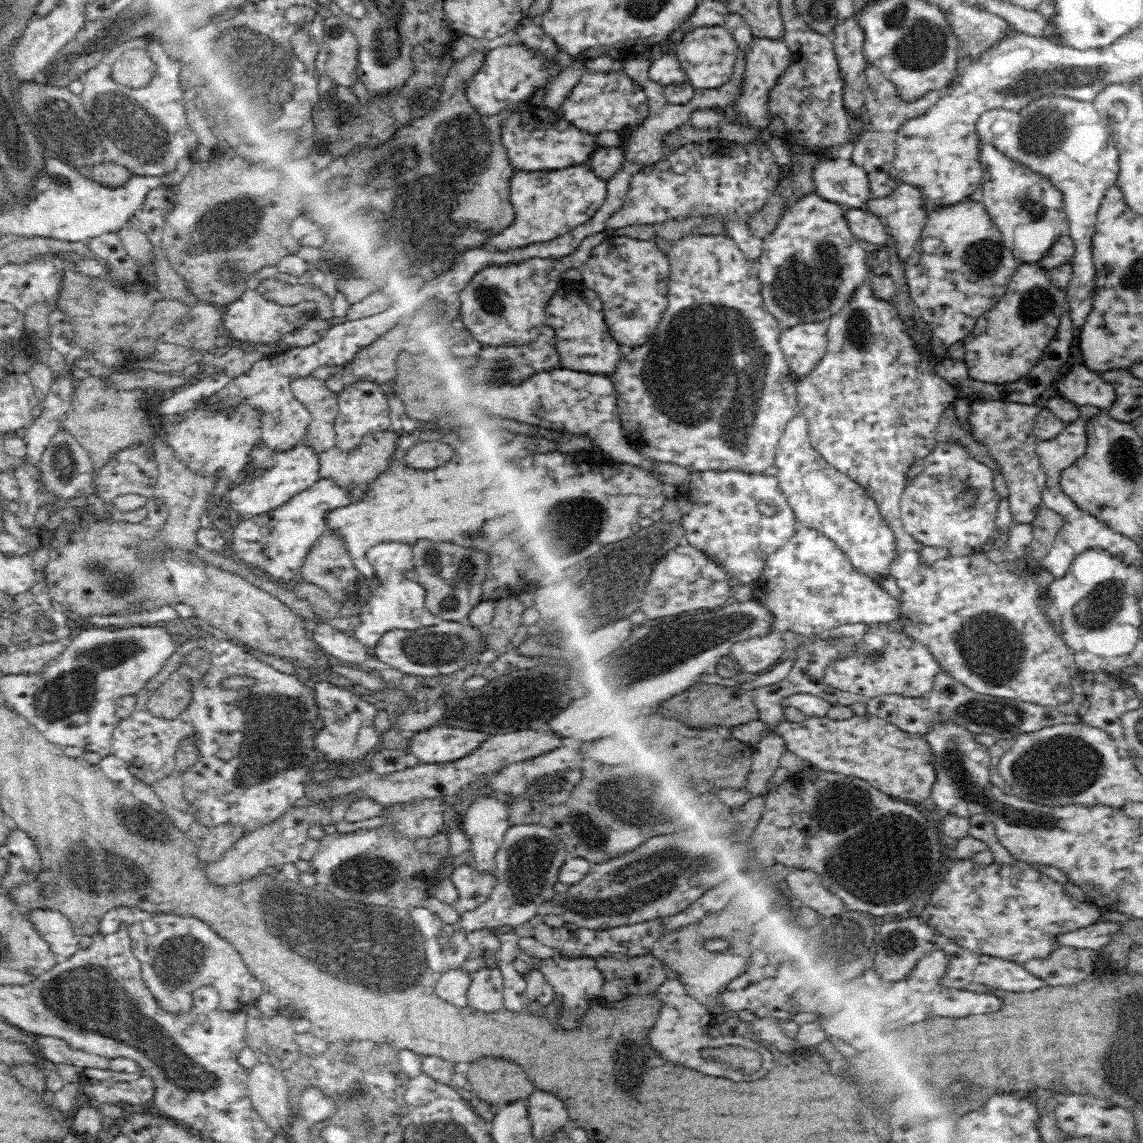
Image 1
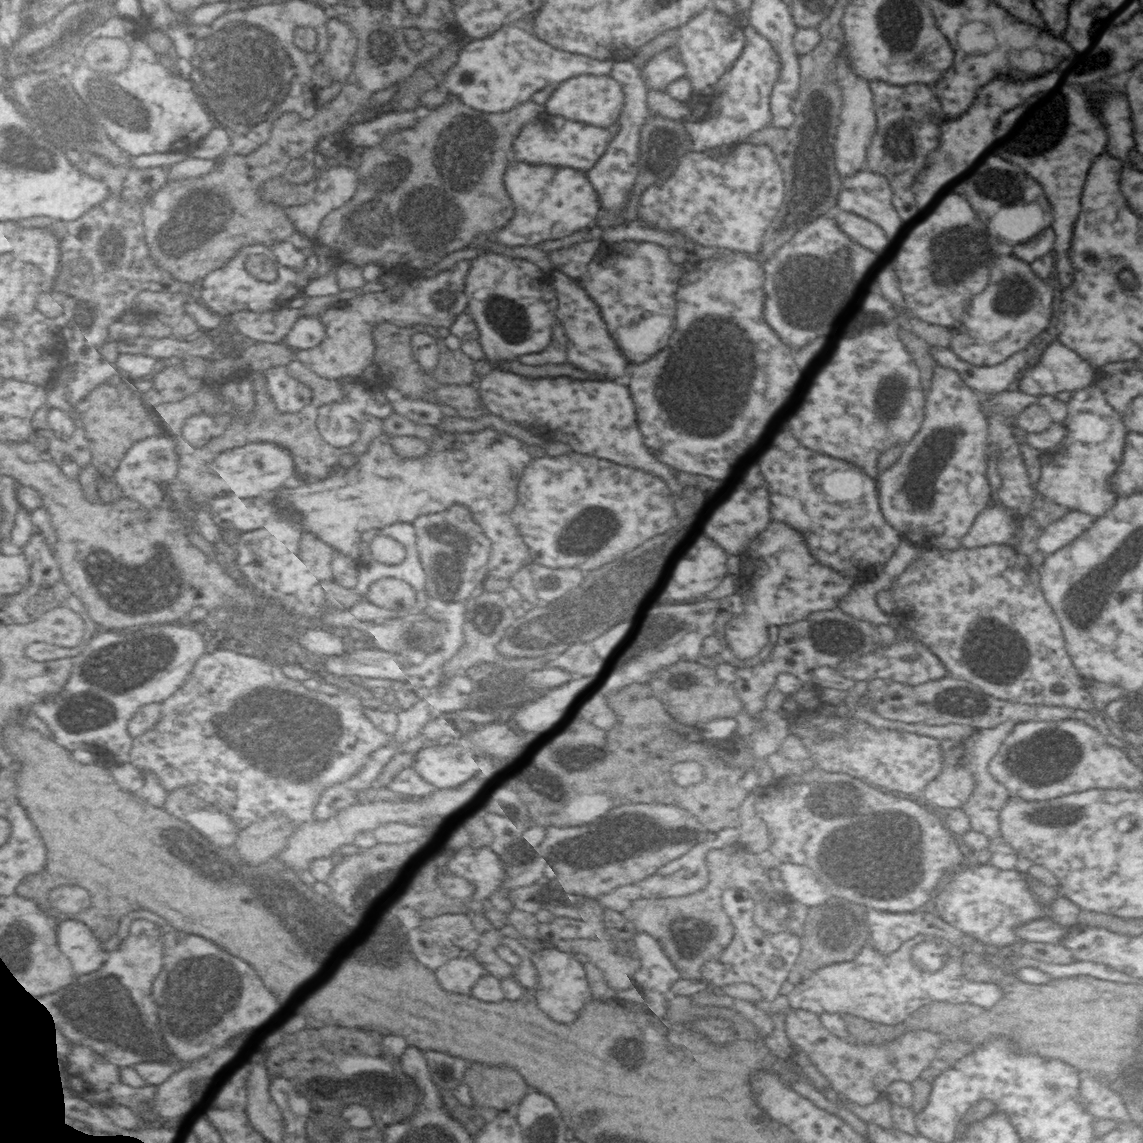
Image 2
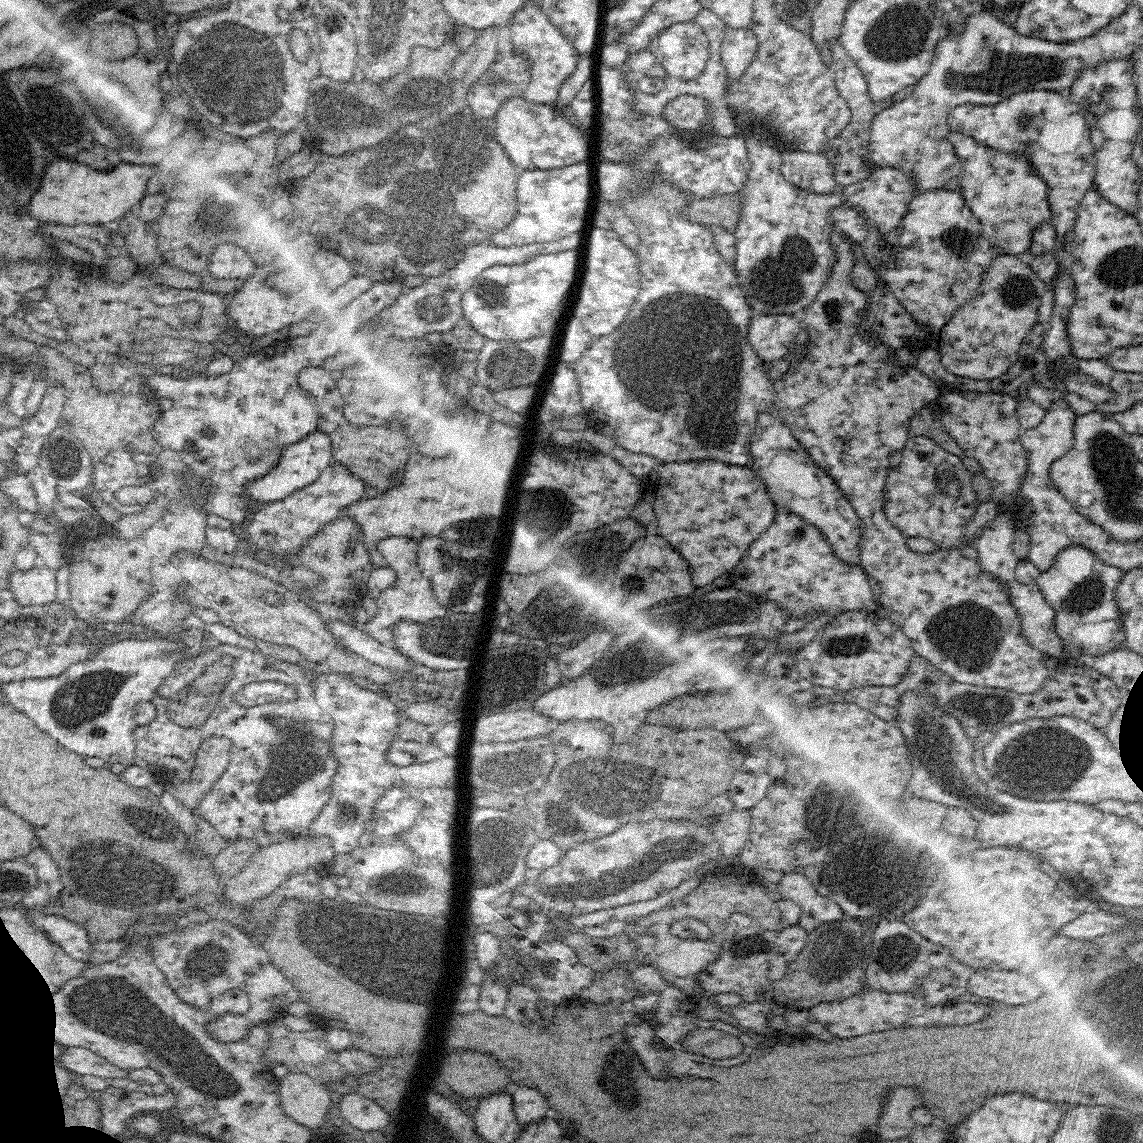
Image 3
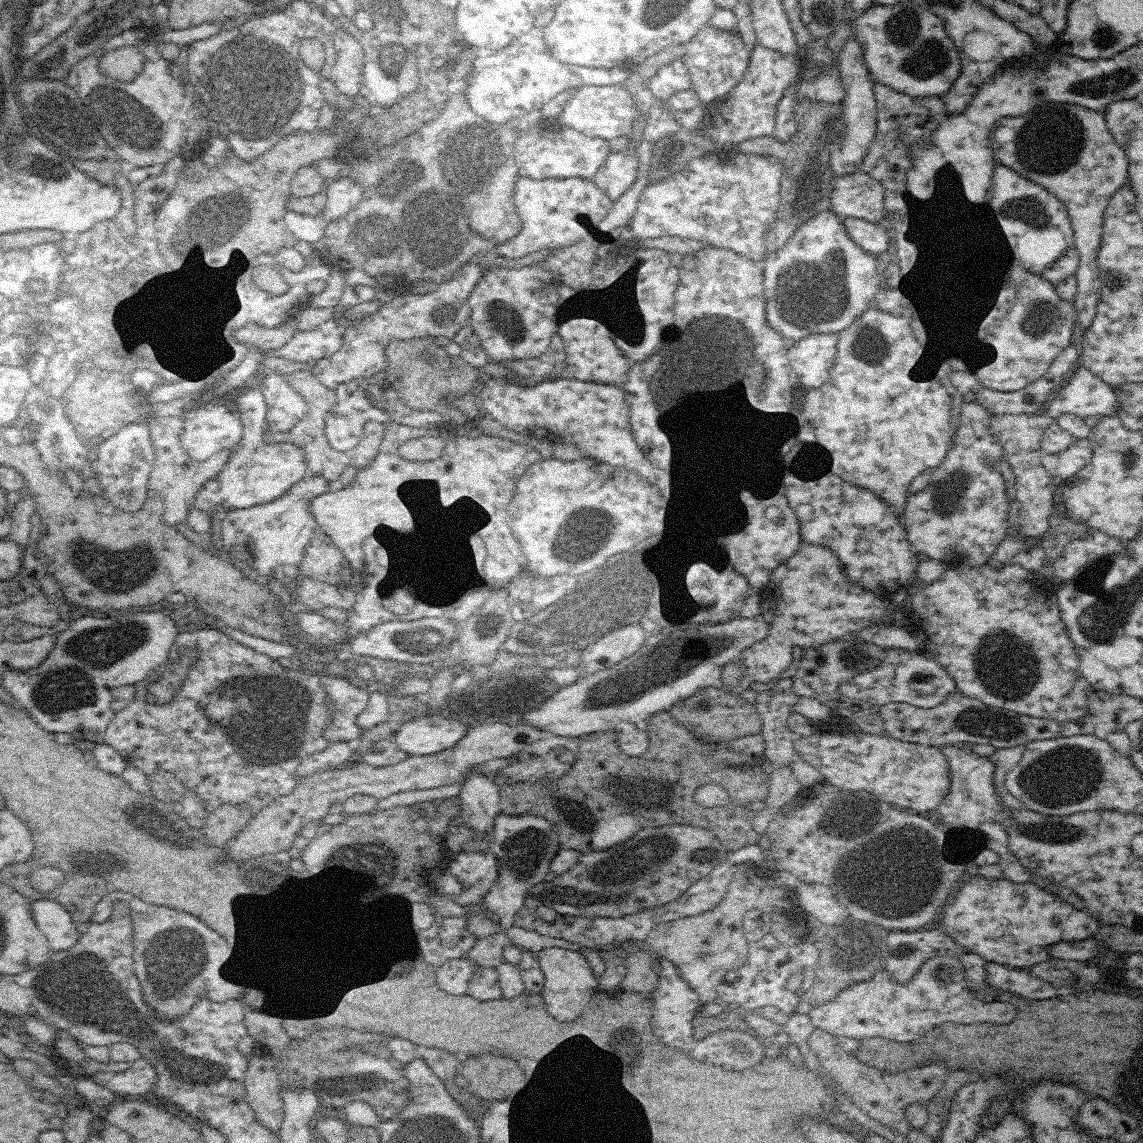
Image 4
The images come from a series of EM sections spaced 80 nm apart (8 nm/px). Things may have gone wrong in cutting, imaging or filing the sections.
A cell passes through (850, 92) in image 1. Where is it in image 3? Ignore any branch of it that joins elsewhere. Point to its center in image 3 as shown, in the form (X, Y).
(830, 14)

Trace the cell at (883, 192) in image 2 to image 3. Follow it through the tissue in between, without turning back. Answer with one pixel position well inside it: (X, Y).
(809, 172)

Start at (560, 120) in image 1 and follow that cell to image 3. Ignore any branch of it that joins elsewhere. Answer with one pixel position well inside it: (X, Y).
(535, 136)

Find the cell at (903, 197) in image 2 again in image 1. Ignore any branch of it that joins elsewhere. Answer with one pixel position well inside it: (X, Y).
(875, 152)

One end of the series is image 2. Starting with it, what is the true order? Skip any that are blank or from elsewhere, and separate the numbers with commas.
2, 4, 1, 3

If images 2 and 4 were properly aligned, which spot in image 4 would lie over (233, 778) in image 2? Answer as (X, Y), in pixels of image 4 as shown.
(211, 756)

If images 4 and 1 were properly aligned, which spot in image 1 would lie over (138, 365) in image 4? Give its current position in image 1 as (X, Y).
(144, 375)

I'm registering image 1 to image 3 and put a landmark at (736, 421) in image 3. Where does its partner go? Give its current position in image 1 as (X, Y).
(761, 429)

